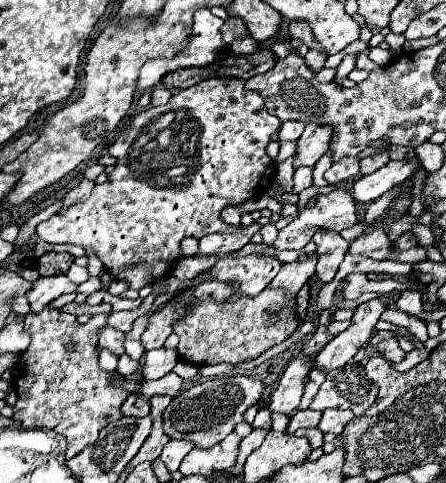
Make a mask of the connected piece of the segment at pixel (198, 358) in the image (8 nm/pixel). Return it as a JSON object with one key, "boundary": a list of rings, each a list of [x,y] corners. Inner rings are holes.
{"boundary":[[[205,281],[195,287],[195,295],[203,301],[195,305],[181,321],[175,323],[173,331],[179,335],[177,355],[183,361],[195,365],[211,363],[245,363],[257,359],[267,349],[283,343],[299,325],[295,311],[295,299],[287,299],[283,289],[267,287],[265,293],[249,299],[237,299],[235,303],[223,303],[231,295],[231,285],[221,281]]]}

